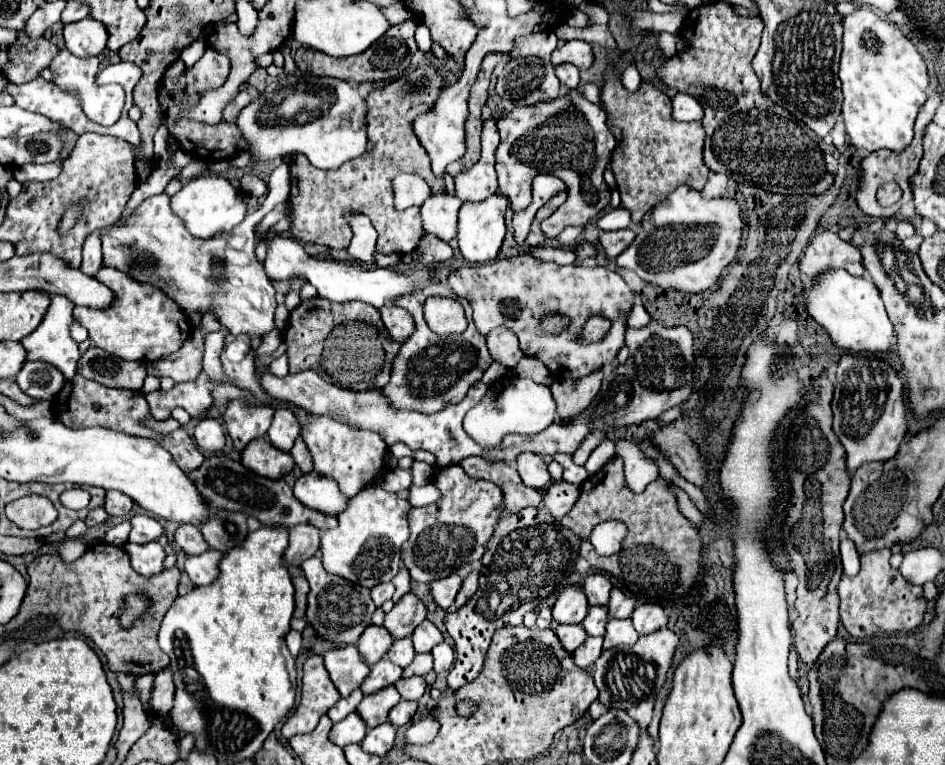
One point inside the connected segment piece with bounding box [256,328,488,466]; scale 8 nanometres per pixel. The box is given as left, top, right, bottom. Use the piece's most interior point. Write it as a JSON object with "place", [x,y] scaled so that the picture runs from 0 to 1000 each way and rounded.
{"place":[467,566]}

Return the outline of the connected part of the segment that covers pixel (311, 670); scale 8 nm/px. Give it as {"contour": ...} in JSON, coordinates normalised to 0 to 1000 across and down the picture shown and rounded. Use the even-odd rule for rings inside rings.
{"contour":[[[328,858],[322,868],[320,918],[298,949],[298,962],[307,967],[313,959],[330,957],[332,949],[337,946],[337,939],[345,933],[358,915],[360,907],[347,886],[341,858]]]}

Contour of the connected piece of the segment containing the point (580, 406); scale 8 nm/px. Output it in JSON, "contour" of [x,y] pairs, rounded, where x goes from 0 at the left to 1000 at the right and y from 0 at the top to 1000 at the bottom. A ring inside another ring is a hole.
{"contour":[[[637,486],[620,492],[612,499],[605,499],[605,497],[586,499],[582,510],[590,528],[593,549],[603,552],[605,546],[614,544],[620,536],[620,531],[626,525],[626,520],[633,515],[635,499],[637,499]]]}

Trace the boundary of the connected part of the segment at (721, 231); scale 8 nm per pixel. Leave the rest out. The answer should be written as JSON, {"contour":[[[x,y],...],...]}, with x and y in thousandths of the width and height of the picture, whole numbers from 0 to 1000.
{"contour":[[[717,243],[679,285],[671,316],[650,342],[654,350],[669,353],[679,366],[703,379],[741,384],[753,376],[764,353],[779,337],[785,316],[785,298],[785,275],[777,259],[749,261],[730,243]]]}

